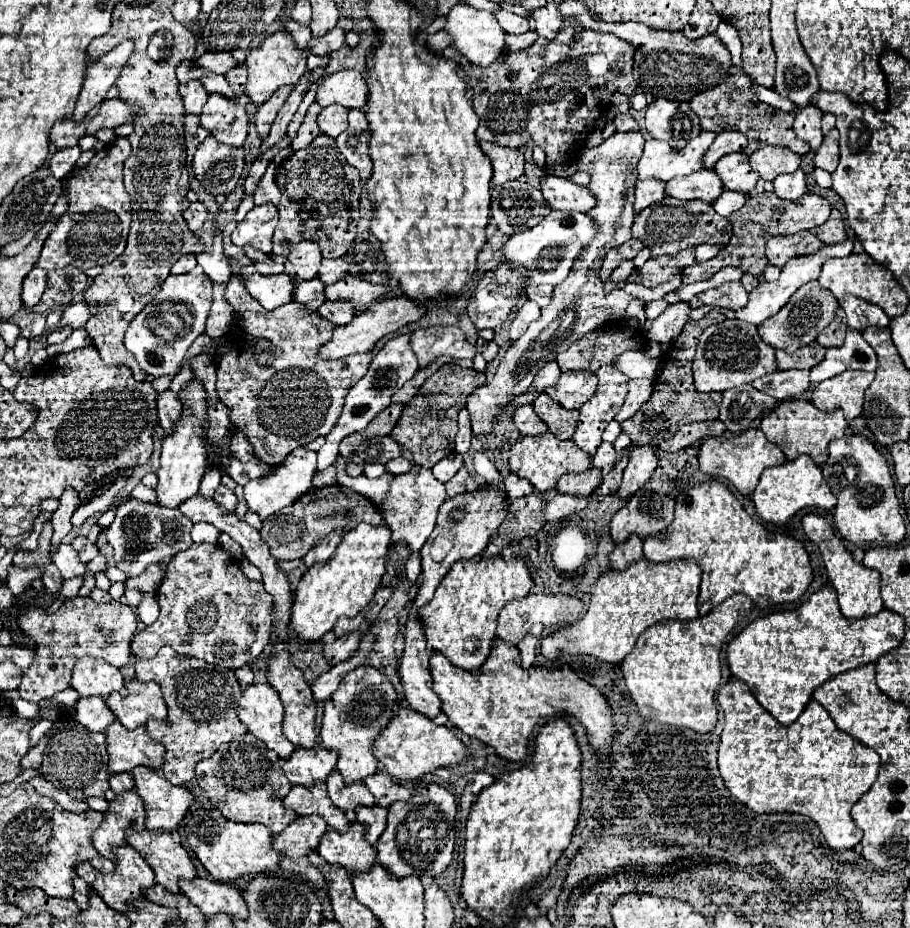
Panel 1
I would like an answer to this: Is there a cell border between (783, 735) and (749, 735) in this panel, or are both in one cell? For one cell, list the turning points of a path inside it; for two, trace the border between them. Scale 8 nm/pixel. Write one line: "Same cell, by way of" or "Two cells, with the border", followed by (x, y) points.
Same cell, by way of (766, 735)

